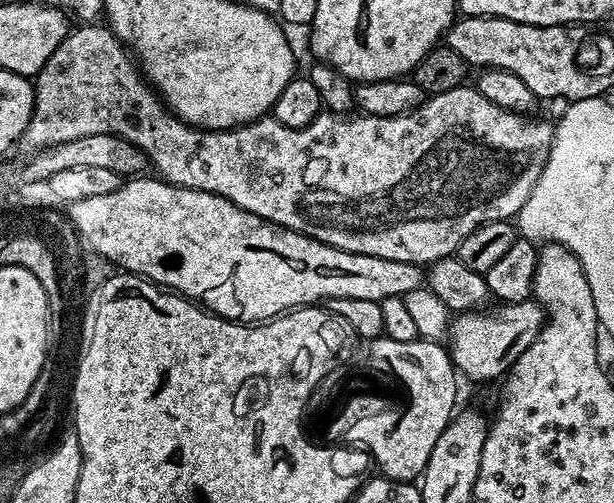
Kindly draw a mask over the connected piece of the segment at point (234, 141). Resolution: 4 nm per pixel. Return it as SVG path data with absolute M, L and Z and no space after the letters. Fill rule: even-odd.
M94 21L92 23L74 26L69 34L66 35L65 40L59 45L59 49L55 49L55 53L51 53L47 65L43 65L43 69L35 77L35 86L33 88L33 112L31 113L31 121L27 125L27 129L23 136L24 146L29 146L29 149L40 149L43 147L50 147L51 145L59 145L63 141L75 141L75 137L91 137L91 133L111 133L112 135L118 135L127 141L131 141L131 145L135 145L140 149L146 157L148 166L150 168L154 167L154 169L157 170L154 172L156 172L160 178L164 179L165 182L174 183L176 187L186 187L187 189L195 189L196 191L206 191L207 193L222 195L227 201L239 205L239 209L247 209L247 213L255 213L255 217L263 217L275 225L286 227L292 231L298 231L307 237L311 237L315 241L323 241L327 245L331 245L335 249L343 249L347 253L363 253L364 255L370 255L371 257L387 257L387 261L407 261L408 263L415 263L418 265L432 265L439 262L440 259L450 258L450 256L456 252L460 243L463 242L469 234L475 233L475 231L485 223L499 222L501 220L509 221L520 213L523 209L523 205L527 201L527 197L531 197L531 189L535 189L535 181L539 181L539 177L543 173L545 162L549 156L549 150L553 144L553 130L555 127L552 122L548 123L545 119L533 119L537 117L530 117L529 115L516 115L513 111L503 109L499 105L495 105L495 101L487 101L487 97L483 97L483 93L479 93L476 86L473 85L462 85L451 89L449 92L439 93L438 95L429 95L428 98L422 102L421 106L414 107L413 110L403 113L402 115L392 115L391 117L377 117L375 115L367 115L364 113L350 113L347 115L322 113L315 117L315 121L311 121L311 125L300 127L299 129L291 129L287 125L280 123L277 119L266 117L263 119L256 119L253 123L245 123L241 127L233 127L230 131L203 131L199 127L192 127L191 124L185 123L179 116L173 114L173 112L165 106L161 96L153 90L149 80L145 78L140 66L135 62L125 44L109 30L108 26L101 24L100 27L99 24L100 22Z

